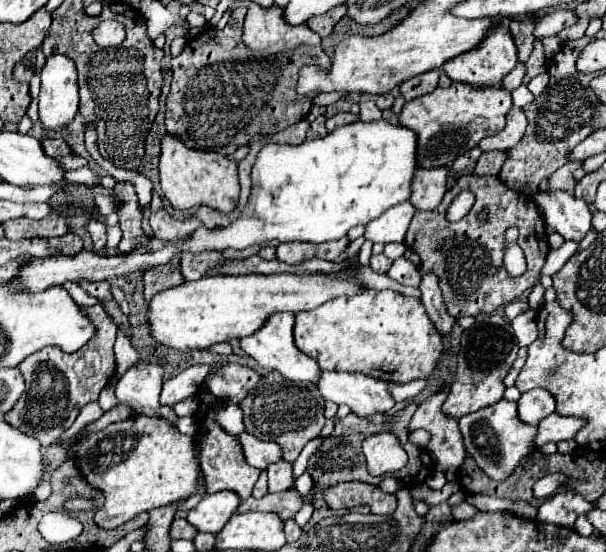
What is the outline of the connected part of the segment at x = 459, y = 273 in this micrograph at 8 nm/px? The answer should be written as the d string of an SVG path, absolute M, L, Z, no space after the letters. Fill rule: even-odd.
M472 173L462 175L458 179L458 185L444 195L438 209L428 213L416 211L410 229L406 233L404 245L420 257L422 269L434 271L440 277L444 303L448 307L448 313L456 319L466 315L492 313L498 307L516 301L520 295L524 295L526 289L538 283L540 271L550 251L546 225L542 221L542 215L538 213L538 207L534 205L534 199L524 193L506 189L506 185L498 181L498 177L478 177ZM462 189L476 193L474 209L462 221L450 223L444 217L446 209ZM482 211L488 213L484 225L480 223L482 219L478 217ZM508 227L518 227L522 239L522 251L528 261L528 269L520 277L510 277L508 271L504 269L504 247L506 247L504 233Z

